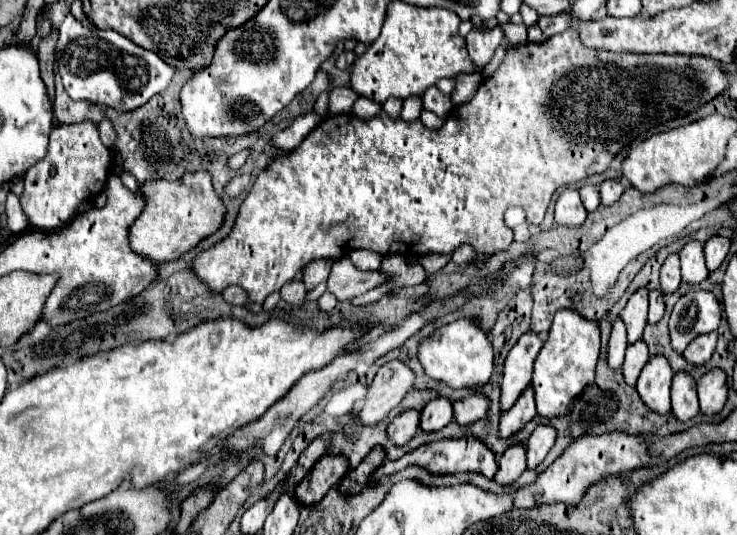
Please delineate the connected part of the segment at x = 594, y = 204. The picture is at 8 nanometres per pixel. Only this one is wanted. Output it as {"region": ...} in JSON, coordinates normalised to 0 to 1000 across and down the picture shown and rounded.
{"region":[[[809,348],[787,351],[787,370],[790,370],[790,381],[798,396],[806,396],[814,385],[814,363],[811,363]]]}

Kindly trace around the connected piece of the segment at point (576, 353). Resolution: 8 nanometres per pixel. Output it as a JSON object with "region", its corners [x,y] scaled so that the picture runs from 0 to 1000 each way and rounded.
{"region":[[[763,579],[754,583],[744,636],[738,639],[727,677],[722,721],[727,733],[727,763],[733,778],[752,781],[771,774],[773,751],[806,714],[809,677],[814,665],[814,613],[811,602],[784,591],[784,583]]]}

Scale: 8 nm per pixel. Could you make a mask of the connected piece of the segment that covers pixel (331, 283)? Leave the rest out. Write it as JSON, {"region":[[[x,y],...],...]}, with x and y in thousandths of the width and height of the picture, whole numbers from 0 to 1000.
{"region":[[[461,482],[461,486],[453,486],[442,542],[448,550],[453,550],[461,564],[469,564],[469,561],[478,561],[478,557],[510,538],[518,523],[521,523],[521,516],[516,512],[516,505],[488,508],[486,501],[478,497],[478,490],[472,482]]]}

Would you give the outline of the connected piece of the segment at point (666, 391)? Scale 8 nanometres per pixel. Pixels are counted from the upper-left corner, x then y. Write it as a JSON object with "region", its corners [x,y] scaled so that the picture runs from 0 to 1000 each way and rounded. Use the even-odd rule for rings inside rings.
{"region":[[[887,665],[874,684],[863,729],[874,755],[893,774],[909,770],[909,729],[912,729],[915,692],[901,665]]]}

